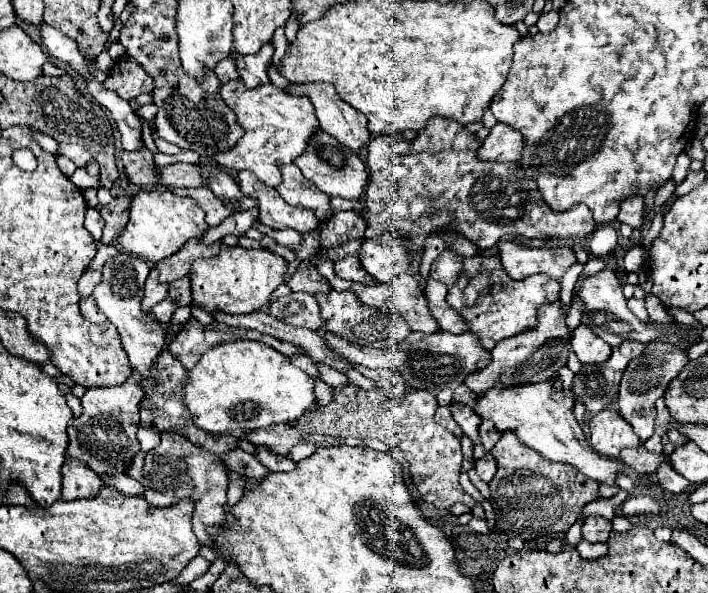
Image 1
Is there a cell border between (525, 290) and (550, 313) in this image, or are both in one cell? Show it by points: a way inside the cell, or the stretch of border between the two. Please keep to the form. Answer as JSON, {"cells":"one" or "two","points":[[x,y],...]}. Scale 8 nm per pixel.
{"cells":"two","points":[[516,336],[516,334],[524,332],[528,328],[533,328],[537,324],[537,313],[542,304],[550,303],[559,297]]}

